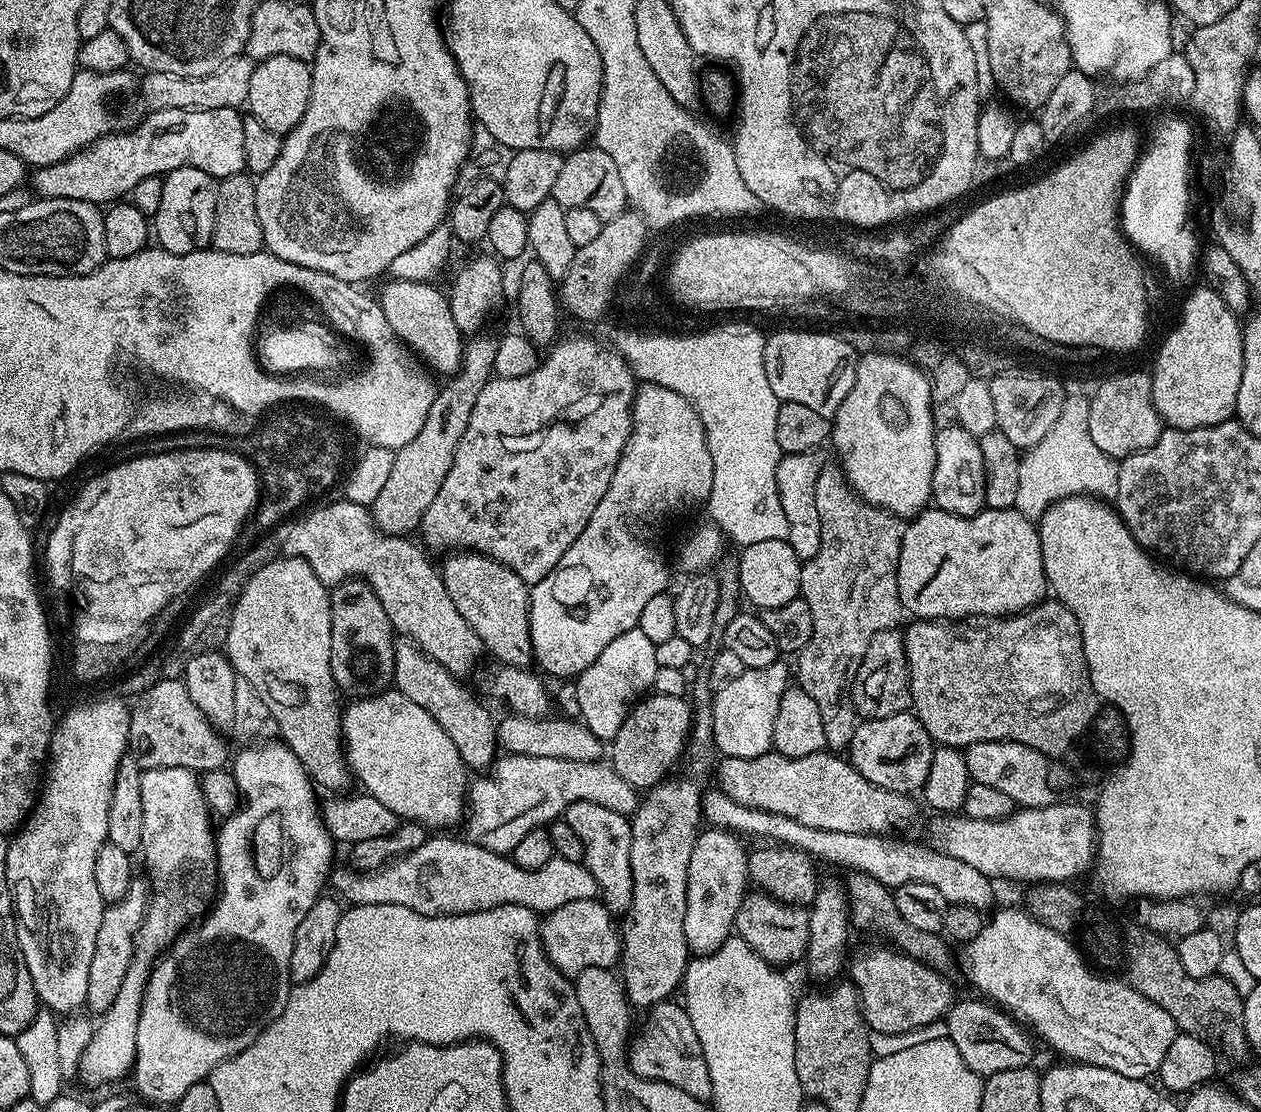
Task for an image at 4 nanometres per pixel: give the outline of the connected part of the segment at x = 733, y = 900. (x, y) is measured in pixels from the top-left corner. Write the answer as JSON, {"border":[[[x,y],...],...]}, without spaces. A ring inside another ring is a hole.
{"border":[[[704,830],[694,842],[688,871],[686,915],[683,930],[688,949],[693,955],[717,952],[732,934],[738,906],[747,895],[748,852],[745,841],[727,830]]]}

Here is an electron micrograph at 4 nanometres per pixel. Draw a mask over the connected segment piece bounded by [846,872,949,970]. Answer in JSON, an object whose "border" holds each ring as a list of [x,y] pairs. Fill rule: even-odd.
{"border":[[[857,872],[846,880],[848,890],[848,911],[853,925],[860,928],[873,928],[880,936],[885,936],[889,945],[895,946],[905,956],[913,956],[915,960],[921,960],[923,964],[929,964],[937,970],[947,969],[948,948],[943,935],[926,930],[914,930],[902,914],[898,914],[898,906],[894,906],[892,897],[893,889],[887,888],[882,882],[878,882],[865,872]]]}

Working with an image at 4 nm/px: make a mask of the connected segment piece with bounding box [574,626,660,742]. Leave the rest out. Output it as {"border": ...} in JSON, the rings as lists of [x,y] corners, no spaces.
{"border":[[[638,626],[618,634],[618,638],[614,638],[614,642],[610,642],[610,646],[606,646],[606,650],[602,650],[602,654],[598,654],[598,658],[594,658],[594,662],[590,662],[590,666],[586,666],[586,670],[575,677],[579,719],[601,742],[610,742],[618,734],[618,730],[622,730],[622,722],[626,722],[633,704],[652,688],[654,674],[659,668],[656,661],[656,644],[650,642],[650,638],[646,638],[646,634],[642,634]]]}

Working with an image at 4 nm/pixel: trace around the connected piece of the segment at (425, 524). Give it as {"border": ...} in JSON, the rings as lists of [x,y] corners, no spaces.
{"border":[[[566,336],[551,345],[552,353],[530,374],[482,386],[466,434],[458,442],[454,466],[419,526],[429,549],[481,552],[514,570],[531,586],[555,570],[562,554],[574,546],[574,538],[586,530],[632,433],[632,402],[638,381],[619,352],[604,349],[588,336]]]}

